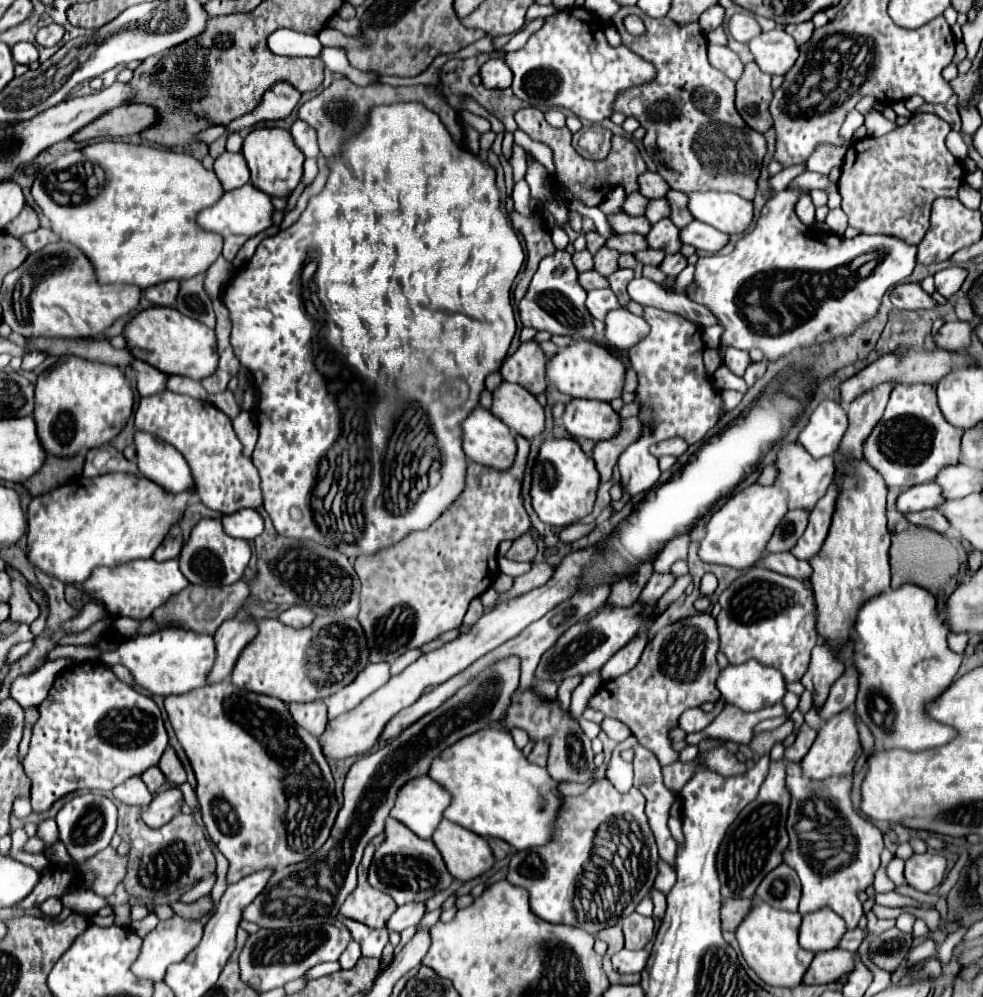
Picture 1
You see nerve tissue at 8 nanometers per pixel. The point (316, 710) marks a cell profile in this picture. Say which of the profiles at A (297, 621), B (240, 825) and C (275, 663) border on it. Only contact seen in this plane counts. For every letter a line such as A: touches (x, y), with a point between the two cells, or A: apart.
A: apart
B: touches (297, 724)
C: touches (304, 701)

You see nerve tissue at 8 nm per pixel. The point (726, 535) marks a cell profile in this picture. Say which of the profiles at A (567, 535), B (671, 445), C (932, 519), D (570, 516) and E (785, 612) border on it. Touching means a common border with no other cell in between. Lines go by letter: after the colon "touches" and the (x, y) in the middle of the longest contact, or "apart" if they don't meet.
A: apart
B: apart
C: apart
D: apart
E: touches (749, 568)

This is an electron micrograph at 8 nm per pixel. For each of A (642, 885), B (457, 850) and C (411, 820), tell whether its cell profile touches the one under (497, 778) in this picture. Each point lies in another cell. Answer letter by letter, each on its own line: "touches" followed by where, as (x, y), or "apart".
A: touches (554, 831)
B: touches (465, 827)
C: touches (445, 789)

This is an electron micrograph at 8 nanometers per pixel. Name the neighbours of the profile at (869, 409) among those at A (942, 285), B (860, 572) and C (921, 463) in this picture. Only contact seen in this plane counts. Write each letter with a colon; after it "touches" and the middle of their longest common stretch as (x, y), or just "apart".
A: apart
B: touches (849, 455)
C: touches (878, 421)

